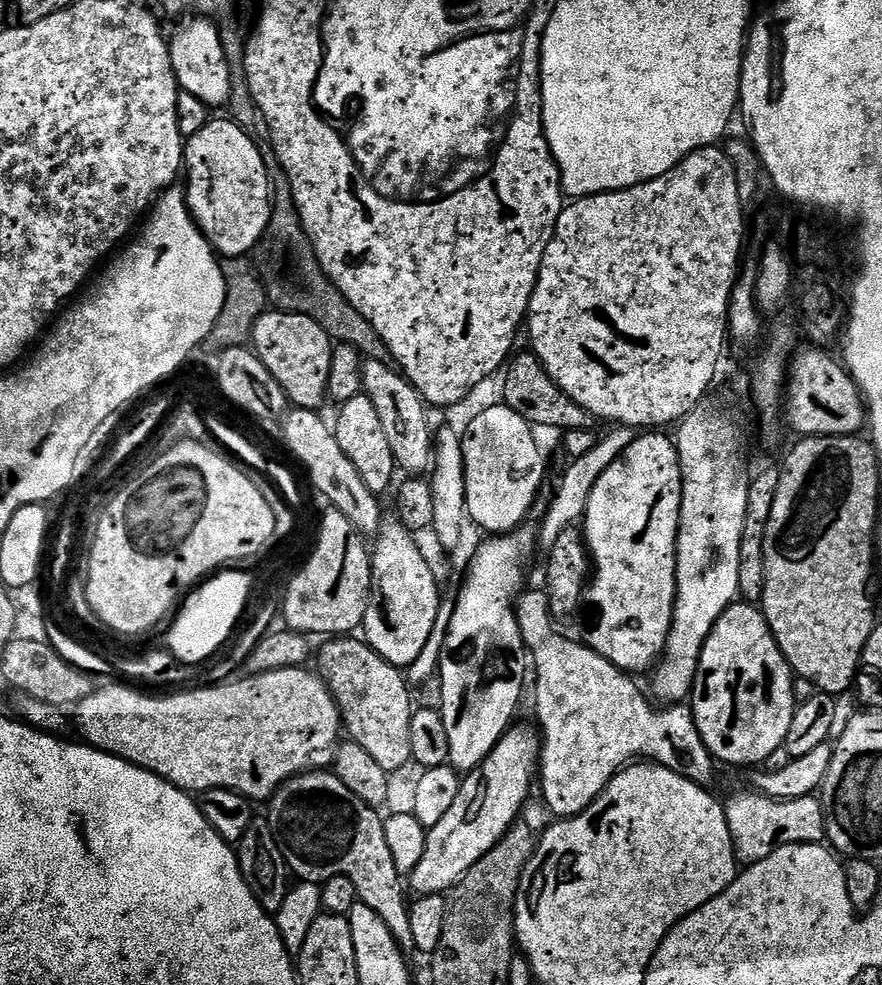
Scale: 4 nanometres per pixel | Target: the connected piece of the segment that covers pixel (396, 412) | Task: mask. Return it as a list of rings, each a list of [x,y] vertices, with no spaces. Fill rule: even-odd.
[[[364,360],[362,382],[363,395],[368,396],[370,402],[374,402],[374,410],[378,410],[378,419],[382,422],[397,469],[408,478],[423,477],[433,467],[434,425],[428,421],[429,409],[420,391],[391,363],[382,360]]]

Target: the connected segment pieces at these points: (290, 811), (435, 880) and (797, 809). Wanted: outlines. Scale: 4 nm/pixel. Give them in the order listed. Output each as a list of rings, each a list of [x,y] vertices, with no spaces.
[[[331,771],[303,772],[293,780],[287,780],[276,791],[267,805],[267,823],[272,826],[272,833],[276,836],[278,846],[282,850],[284,860],[288,863],[291,875],[310,884],[323,885],[325,880],[335,876],[345,876],[354,882],[359,903],[370,906],[382,922],[394,934],[397,946],[405,953],[416,952],[414,929],[410,927],[410,896],[406,891],[405,877],[394,866],[394,857],[390,855],[390,846],[386,846],[386,830],[381,813],[371,808],[366,802],[358,798]]]
[[[509,727],[503,738],[494,746],[494,750],[490,750],[487,758],[461,779],[458,798],[454,798],[450,811],[444,815],[442,822],[438,822],[438,826],[428,829],[426,850],[422,850],[422,862],[418,862],[410,877],[411,891],[416,891],[417,897],[438,896],[455,888],[461,878],[521,819],[520,811],[523,810],[532,788],[534,792],[534,785],[538,780],[542,740],[535,727],[516,727]]]
[[[759,790],[751,791],[736,792],[724,804],[726,822],[730,826],[730,838],[736,851],[737,861],[741,865],[762,862],[762,858],[766,858],[771,852],[777,852],[779,848],[785,848],[791,844],[818,844],[825,839],[824,809],[815,795],[803,796],[797,800],[774,800]]]

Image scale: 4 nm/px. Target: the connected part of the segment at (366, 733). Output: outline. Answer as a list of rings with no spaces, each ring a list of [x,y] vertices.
[[[332,638],[327,641],[324,649],[319,649],[320,668],[318,675],[332,691],[336,705],[340,707],[342,728],[345,733],[362,750],[366,750],[374,757],[374,762],[382,766],[389,774],[396,774],[399,768],[409,767],[412,764],[412,751],[410,750],[410,722],[414,711],[412,692],[405,673],[396,668],[386,658],[382,658],[363,639],[357,638]]]

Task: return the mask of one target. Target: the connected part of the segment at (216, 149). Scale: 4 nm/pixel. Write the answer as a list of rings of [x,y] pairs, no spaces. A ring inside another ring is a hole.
[[[216,118],[209,119],[198,134],[187,137],[184,145],[188,206],[200,231],[221,257],[247,257],[268,231],[274,189],[260,150],[261,145],[255,144],[234,121]]]

